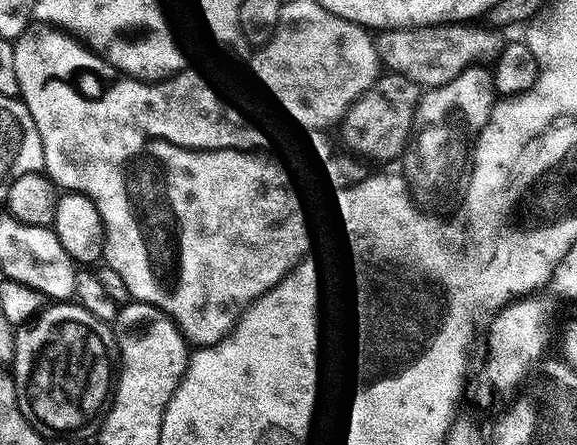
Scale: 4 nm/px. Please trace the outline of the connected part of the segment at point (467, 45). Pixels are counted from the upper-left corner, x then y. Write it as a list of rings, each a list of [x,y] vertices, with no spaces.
[[[473,22],[464,23],[437,23],[434,27],[396,27],[385,32],[380,39],[380,55],[391,72],[406,75],[412,82],[422,89],[444,86],[445,83],[460,77],[466,70],[477,68],[477,63],[486,63],[494,59],[502,51],[501,30],[493,26],[474,27]]]

